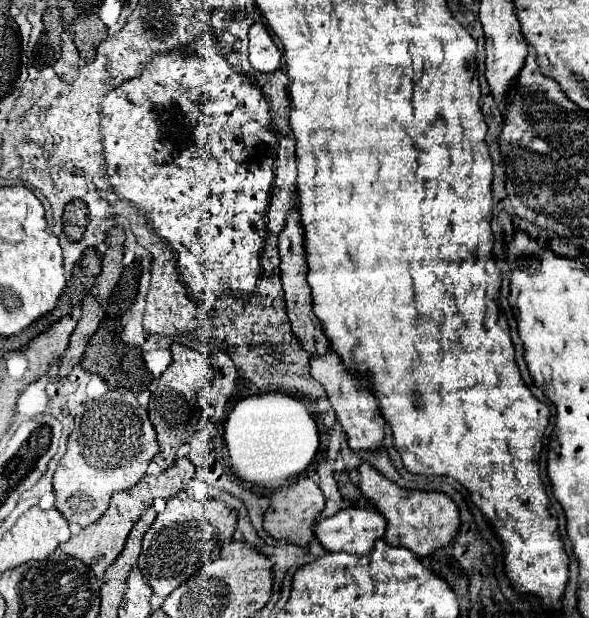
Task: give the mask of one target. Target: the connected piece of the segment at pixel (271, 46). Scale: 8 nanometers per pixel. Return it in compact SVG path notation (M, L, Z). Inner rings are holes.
M252 24L250 28L250 64L258 72L274 72L280 68L282 54L270 38L264 24Z

